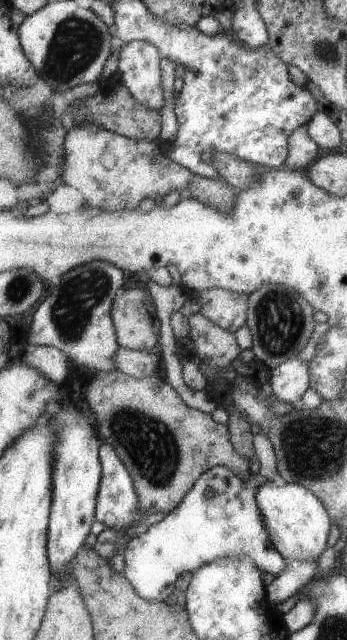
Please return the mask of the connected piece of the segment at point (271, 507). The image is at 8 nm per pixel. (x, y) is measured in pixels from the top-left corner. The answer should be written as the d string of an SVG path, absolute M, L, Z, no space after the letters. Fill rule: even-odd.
M260 479L255 500L270 540L287 561L315 561L325 550L331 521L321 501L310 490L295 483L281 482L279 479L273 481Z

